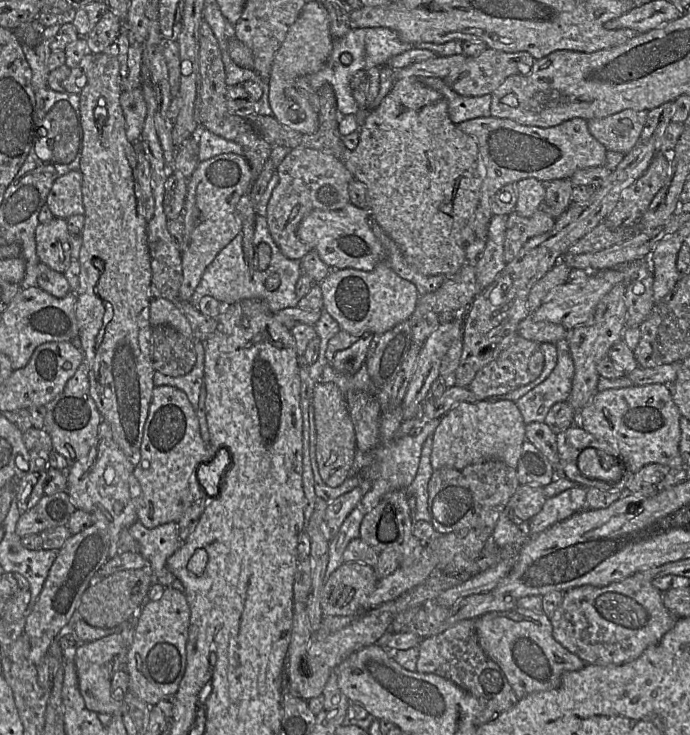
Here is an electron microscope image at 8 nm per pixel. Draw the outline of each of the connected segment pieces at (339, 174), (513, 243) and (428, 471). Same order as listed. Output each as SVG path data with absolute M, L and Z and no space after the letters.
M311 148L291 149L276 168L276 173L279 182L267 205L267 225L281 253L300 261L311 247L298 238L299 224L313 210L335 211L351 203L348 186L354 177L338 158Z
M541 210L531 217L520 216L513 211L507 216L504 240L504 259L511 262L530 239L551 231L556 219Z
M433 435L428 436L425 440L421 450L416 476L405 490L413 515L413 524L419 520L430 522L430 515L428 513L428 482L433 473L430 462L432 441Z

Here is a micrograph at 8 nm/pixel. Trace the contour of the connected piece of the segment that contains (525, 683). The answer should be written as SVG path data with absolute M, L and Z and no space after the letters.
M515 607L486 613L474 623L479 645L499 665L519 699L559 687L563 674L581 670L587 664L553 638L551 621L543 612Z

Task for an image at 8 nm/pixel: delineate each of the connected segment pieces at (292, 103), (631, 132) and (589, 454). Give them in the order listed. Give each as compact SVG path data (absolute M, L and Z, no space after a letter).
M317 1L307 2L276 53L268 78L269 105L275 119L283 126L304 134L313 134L318 130L318 113L308 99L295 88L295 80L321 70L330 57L332 47L333 38L326 8Z
M623 110L605 118L587 120L590 134L607 151L626 155L637 143L648 111Z
M584 449L577 460L579 471L589 479L616 482L624 474L620 461L604 451Z

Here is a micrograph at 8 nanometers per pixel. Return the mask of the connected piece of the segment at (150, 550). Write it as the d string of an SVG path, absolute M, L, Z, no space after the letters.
M138 520L128 530L139 543L139 553L147 560L154 580L165 587L170 586L176 578L166 562L182 543L178 537L178 524L169 522L149 529Z

